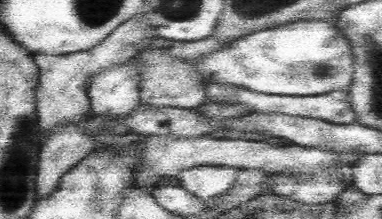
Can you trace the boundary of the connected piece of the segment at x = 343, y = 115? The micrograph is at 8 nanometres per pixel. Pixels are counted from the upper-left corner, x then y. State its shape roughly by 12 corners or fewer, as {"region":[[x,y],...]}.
{"region":[[206,86],[208,102],[258,114],[290,114],[334,124],[356,122],[348,90],[274,96]]}

